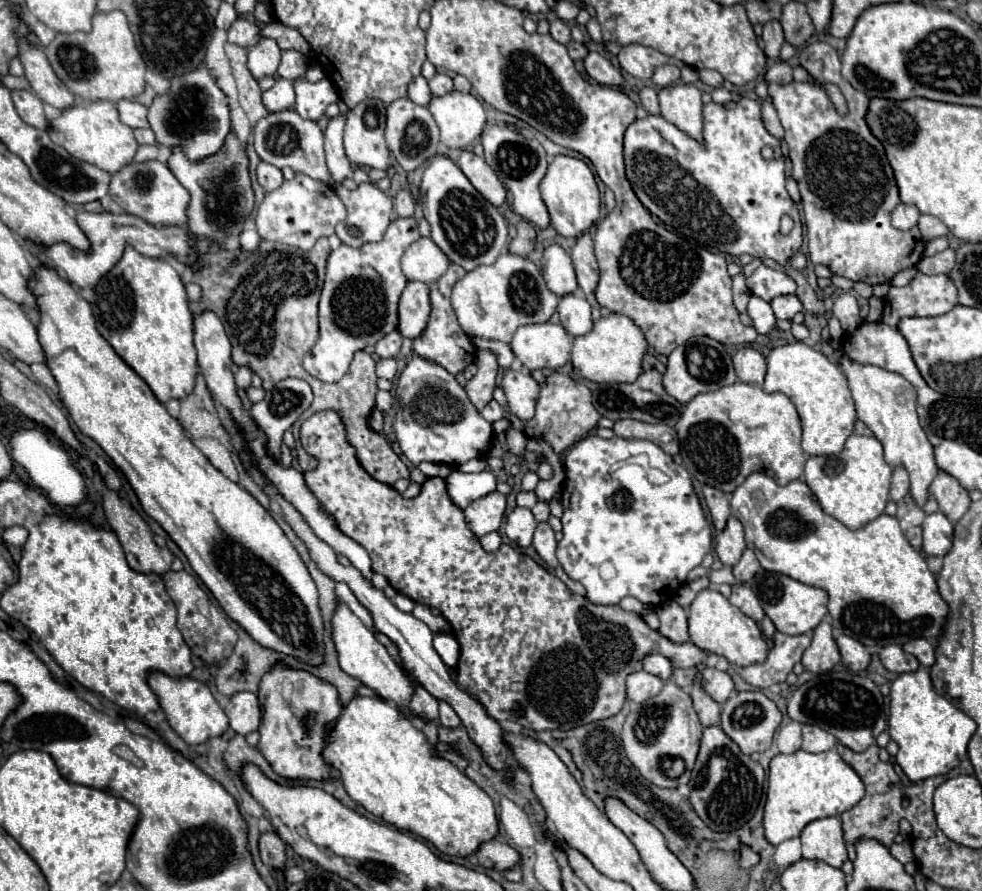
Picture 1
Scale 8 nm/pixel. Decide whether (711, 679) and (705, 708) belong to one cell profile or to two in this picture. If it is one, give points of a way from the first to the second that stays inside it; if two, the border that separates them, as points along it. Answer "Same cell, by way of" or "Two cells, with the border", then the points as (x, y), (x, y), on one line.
Two cells, with the border (698, 671), (702, 673), (703, 689), (706, 690), (706, 692), (716, 702), (718, 702), (718, 704), (722, 705)

